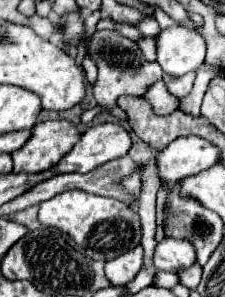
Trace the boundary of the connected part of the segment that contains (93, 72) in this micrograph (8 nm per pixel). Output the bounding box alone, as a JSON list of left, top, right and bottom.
[82,55,98,86]

